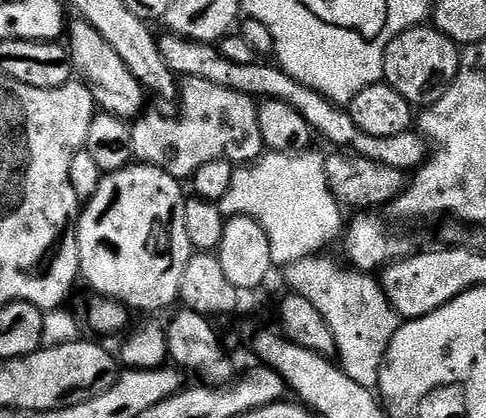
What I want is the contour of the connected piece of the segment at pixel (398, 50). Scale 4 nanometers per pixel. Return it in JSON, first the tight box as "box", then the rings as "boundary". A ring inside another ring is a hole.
{"box":[384,24,461,108],"boundary":[[[430,24],[413,26],[394,37],[392,44],[388,44],[384,60],[384,82],[400,92],[400,96],[404,96],[411,107],[425,108],[436,104],[446,95],[448,88],[452,88],[458,79],[461,63],[460,47],[447,34],[440,33]]]}

